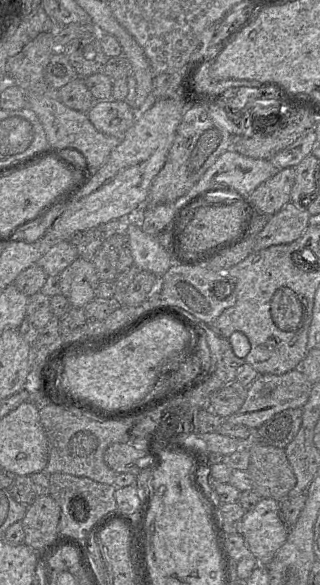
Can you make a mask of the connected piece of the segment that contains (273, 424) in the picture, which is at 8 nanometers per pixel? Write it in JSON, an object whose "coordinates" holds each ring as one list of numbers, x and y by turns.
{"coordinates":[[302,408,284,410,275,414,255,430,254,440,285,449,297,435,301,424]]}

